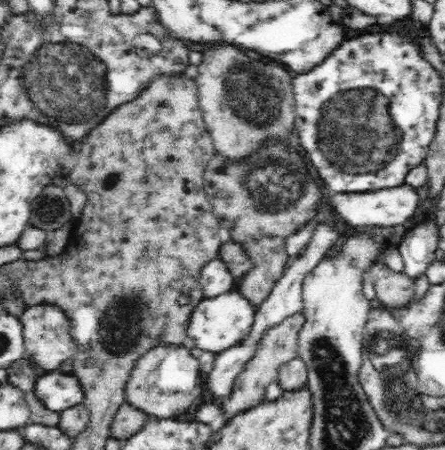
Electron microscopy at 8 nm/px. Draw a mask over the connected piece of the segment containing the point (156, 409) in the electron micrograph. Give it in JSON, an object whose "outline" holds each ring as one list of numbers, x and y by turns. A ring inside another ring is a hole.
{"outline":[[157,346,148,350,145,356,137,359,124,390,125,400,132,408,143,410,144,414,171,419,183,413,189,406,195,406,198,397,204,392,200,362,191,356,189,348]]}

